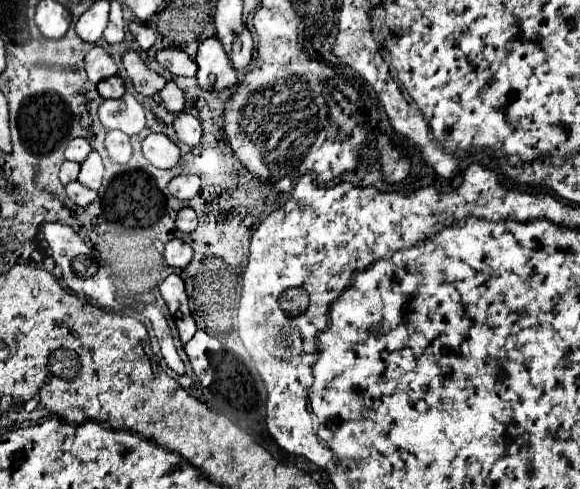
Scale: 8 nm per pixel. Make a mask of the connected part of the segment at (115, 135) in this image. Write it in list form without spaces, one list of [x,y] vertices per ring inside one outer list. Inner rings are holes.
[[[109,130],[107,138],[105,138],[105,148],[109,152],[109,158],[113,162],[125,164],[131,158],[131,144],[129,144],[129,136],[123,134],[121,130]]]

